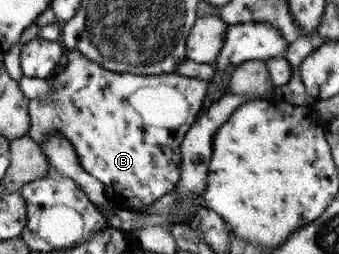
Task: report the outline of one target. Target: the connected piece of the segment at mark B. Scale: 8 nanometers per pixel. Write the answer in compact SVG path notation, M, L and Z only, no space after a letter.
M78 50L66 51L68 62L58 76L50 77L52 88L46 98L29 100L29 134L38 138L56 130L72 142L80 166L100 180L107 201L117 210L146 212L146 207L156 199L169 197L180 182L180 143L184 135L204 112L204 97L210 81L180 74L134 75L105 70L100 64L80 54Z

